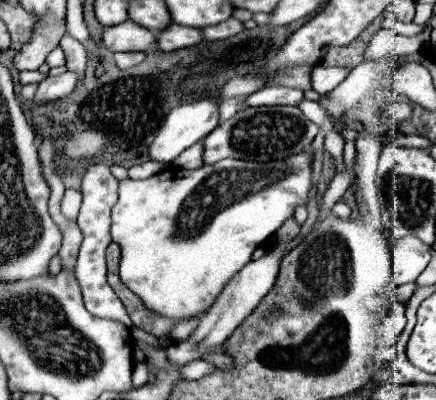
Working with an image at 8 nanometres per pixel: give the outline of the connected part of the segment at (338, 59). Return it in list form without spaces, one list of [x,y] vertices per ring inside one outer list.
[[[376,21],[362,31],[352,43],[344,45],[344,47],[332,47],[332,51],[328,51],[328,55],[322,59],[324,65],[338,65],[338,67],[356,67],[358,63],[362,63],[362,51],[366,49],[366,43],[370,41],[372,33],[376,29]]]

